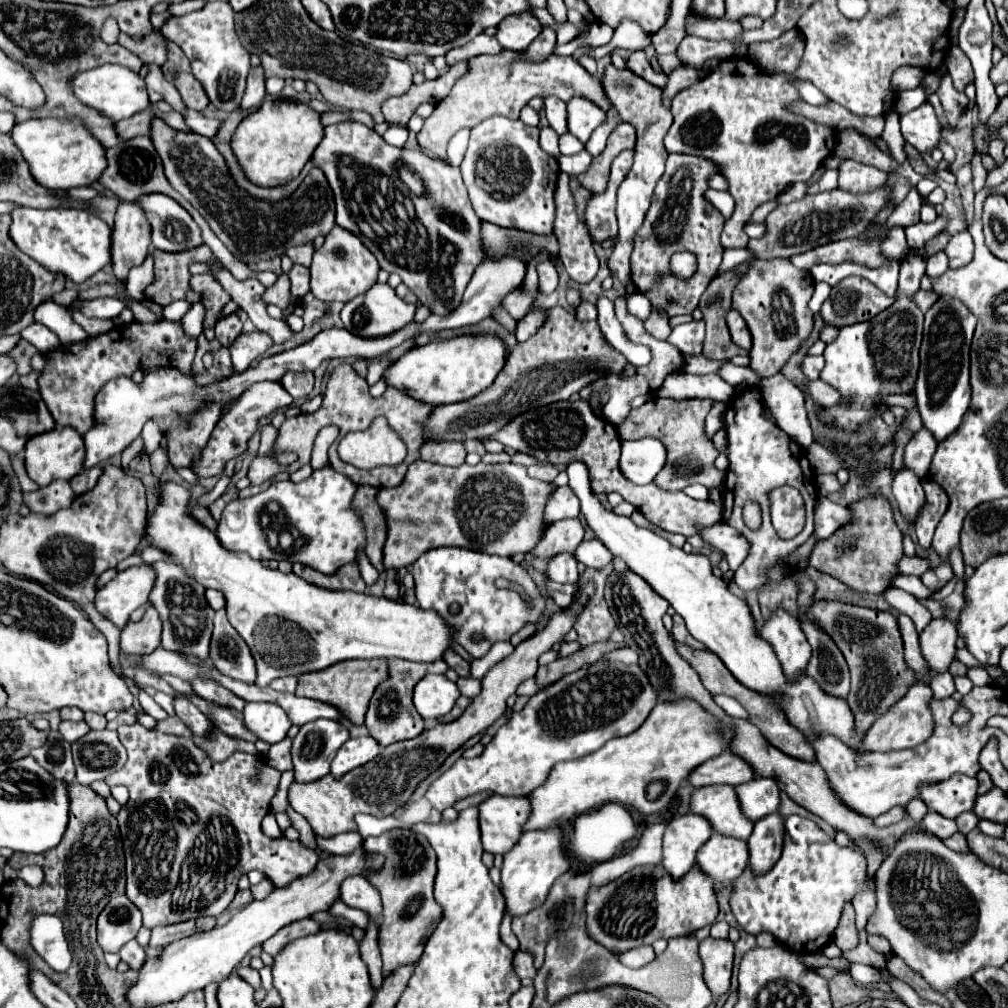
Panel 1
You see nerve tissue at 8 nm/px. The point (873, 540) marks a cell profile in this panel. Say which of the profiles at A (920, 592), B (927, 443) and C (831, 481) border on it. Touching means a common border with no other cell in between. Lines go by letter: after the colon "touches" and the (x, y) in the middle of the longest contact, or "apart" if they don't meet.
A: touches (893, 579)
B: apart
C: apart

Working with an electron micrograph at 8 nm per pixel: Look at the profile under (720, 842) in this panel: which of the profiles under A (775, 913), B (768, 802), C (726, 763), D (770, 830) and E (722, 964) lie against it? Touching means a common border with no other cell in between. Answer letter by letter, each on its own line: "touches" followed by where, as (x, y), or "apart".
A: touches (738, 877)
B: apart
C: apart
D: touches (748, 855)
E: apart

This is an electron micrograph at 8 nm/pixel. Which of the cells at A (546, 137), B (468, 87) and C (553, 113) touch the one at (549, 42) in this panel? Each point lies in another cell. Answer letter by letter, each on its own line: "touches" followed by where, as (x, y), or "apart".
A: apart
B: touches (535, 60)
C: apart

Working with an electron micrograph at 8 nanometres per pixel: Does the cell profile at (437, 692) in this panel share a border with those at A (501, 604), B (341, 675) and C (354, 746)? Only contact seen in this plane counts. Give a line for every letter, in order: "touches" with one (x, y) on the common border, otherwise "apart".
A: apart
B: apart
C: apart

